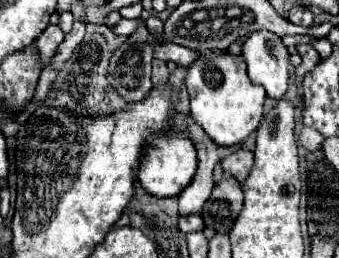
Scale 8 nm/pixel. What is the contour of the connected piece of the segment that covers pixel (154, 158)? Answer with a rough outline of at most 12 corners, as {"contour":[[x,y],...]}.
{"contour":[[182,133],[152,135],[140,185],[178,197],[194,179],[196,147]]}

